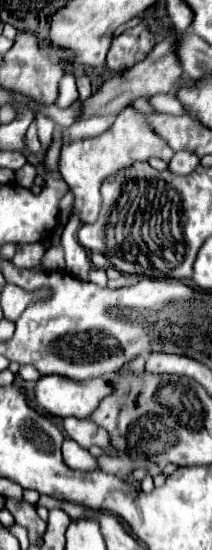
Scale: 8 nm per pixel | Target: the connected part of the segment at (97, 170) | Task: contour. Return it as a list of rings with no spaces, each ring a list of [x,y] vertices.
[[[125,108],[117,122],[103,134],[95,138],[83,138],[83,140],[71,140],[63,144],[61,148],[61,160],[59,160],[59,172],[65,178],[67,186],[75,194],[75,210],[81,214],[83,224],[95,224],[99,210],[101,210],[101,184],[117,174],[121,168],[129,168],[135,162],[143,160],[147,162],[149,158],[161,158],[169,162],[173,156],[173,150],[161,140],[147,124],[145,118],[133,110]]]

